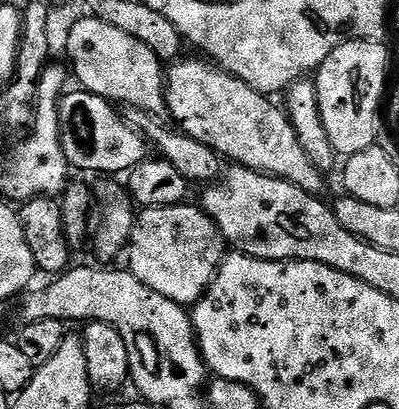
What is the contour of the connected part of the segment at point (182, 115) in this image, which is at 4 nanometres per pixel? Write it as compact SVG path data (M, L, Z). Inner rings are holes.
M185 57L168 68L165 97L168 114L173 114L172 122L184 134L195 137L195 141L203 141L203 145L216 151L222 160L232 161L236 166L252 171L261 171L265 175L273 175L276 179L285 179L305 191L321 193L325 187L326 176L313 164L311 157L303 153L303 145L299 145L299 137L295 137L295 129L288 114L278 104L277 108L270 96L251 89L251 85L239 81L239 77L235 77L230 71L224 71L216 63L201 59Z

